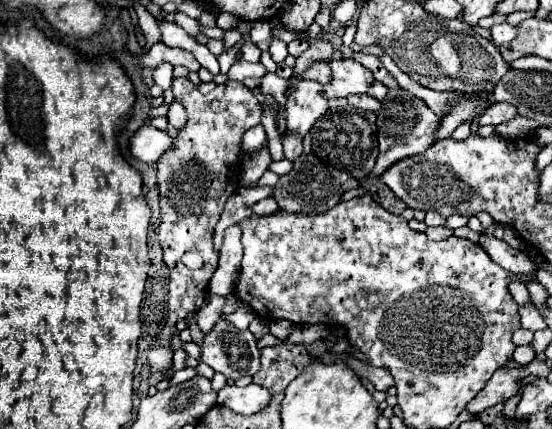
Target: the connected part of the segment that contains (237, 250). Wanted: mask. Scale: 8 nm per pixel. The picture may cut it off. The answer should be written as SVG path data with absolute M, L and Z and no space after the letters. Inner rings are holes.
M231 225L225 229L225 239L219 255L219 267L211 277L209 291L217 295L229 295L235 291L235 283L239 279L243 247L239 243L239 225Z

